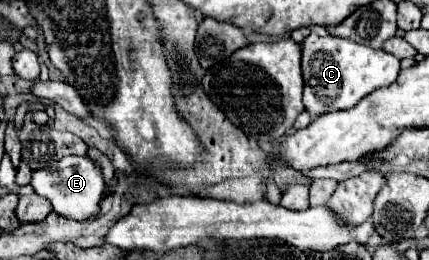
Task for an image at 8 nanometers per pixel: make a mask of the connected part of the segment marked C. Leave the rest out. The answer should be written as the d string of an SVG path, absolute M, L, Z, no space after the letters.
M313 32L303 42L301 66L305 78L303 104L305 110L311 114L311 120L329 110L353 108L361 98L365 98L373 90L393 84L399 74L399 60L385 50L373 50L351 40L335 36L317 36Z

